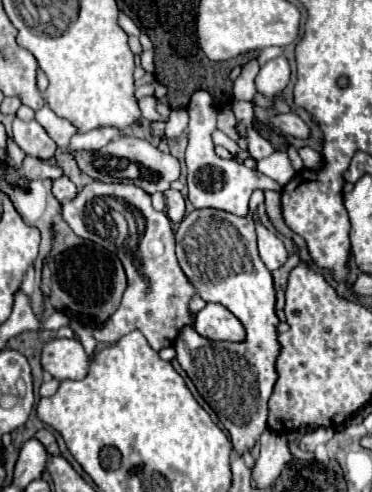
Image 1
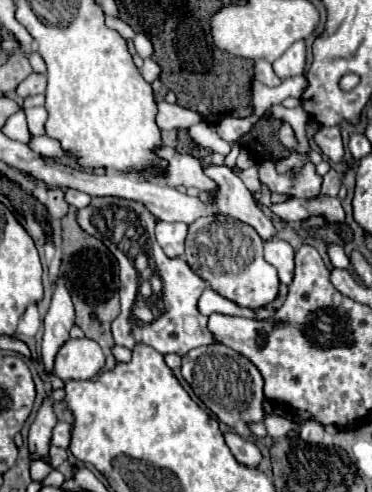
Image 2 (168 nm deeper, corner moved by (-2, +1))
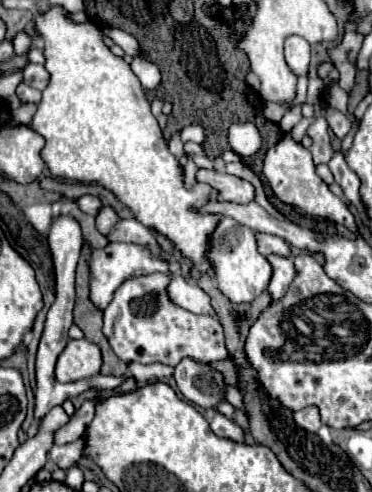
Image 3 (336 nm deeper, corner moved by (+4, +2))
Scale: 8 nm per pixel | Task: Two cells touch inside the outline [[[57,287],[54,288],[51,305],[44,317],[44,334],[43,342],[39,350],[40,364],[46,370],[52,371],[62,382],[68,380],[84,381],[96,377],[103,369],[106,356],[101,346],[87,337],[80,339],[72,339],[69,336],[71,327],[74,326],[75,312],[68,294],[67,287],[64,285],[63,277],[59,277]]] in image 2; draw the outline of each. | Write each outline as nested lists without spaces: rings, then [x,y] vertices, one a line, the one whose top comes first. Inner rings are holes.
[[[63,277],[58,279],[57,287],[53,291],[51,305],[44,317],[43,342],[41,342],[39,350],[40,364],[50,371],[53,369],[59,348],[70,338],[69,333],[75,321],[71,295],[68,294]]]
[[[87,337],[69,338],[55,356],[52,373],[64,383],[68,380],[89,380],[103,369],[105,353],[97,342]]]

